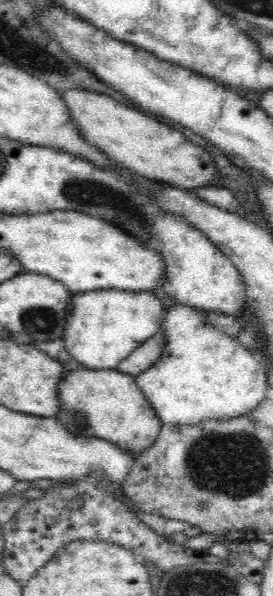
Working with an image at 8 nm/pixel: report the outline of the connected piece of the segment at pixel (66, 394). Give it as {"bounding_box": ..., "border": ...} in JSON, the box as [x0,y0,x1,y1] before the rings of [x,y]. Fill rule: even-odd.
{"bounding_box":[54,367,160,455],"border":[[[79,367],[65,372],[58,382],[56,394],[60,411],[54,418],[71,434],[105,439],[138,455],[158,437],[160,418],[137,387],[135,376],[117,369],[91,370]]]}

